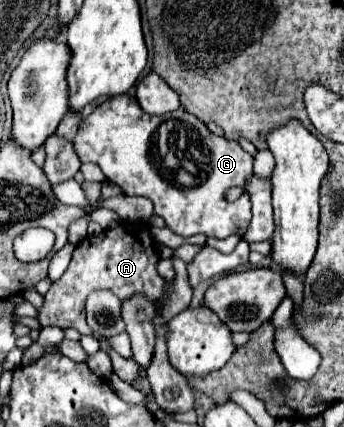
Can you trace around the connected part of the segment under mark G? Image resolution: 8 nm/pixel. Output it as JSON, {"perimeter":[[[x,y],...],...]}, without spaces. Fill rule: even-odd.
{"perimeter":[[[117,95],[109,101],[105,101],[101,107],[97,107],[77,129],[77,135],[73,137],[73,147],[79,155],[79,159],[83,163],[95,163],[101,167],[103,175],[107,181],[115,183],[121,187],[121,191],[125,195],[139,195],[139,197],[147,197],[153,201],[155,207],[155,215],[163,217],[165,225],[177,233],[177,235],[197,235],[203,233],[207,237],[217,237],[217,239],[225,239],[229,235],[239,235],[243,237],[243,233],[249,227],[251,221],[251,201],[249,195],[241,195],[235,201],[227,201],[225,199],[225,191],[229,187],[243,187],[249,177],[253,175],[253,157],[249,153],[245,153],[241,149],[241,145],[237,141],[229,141],[225,137],[217,137],[215,133],[211,133],[207,129],[207,125],[203,121],[199,121],[195,115],[187,113],[183,107],[179,107],[173,113],[165,113],[165,115],[149,115],[145,113],[137,99],[131,95]],[[167,139],[171,153],[177,157],[179,165],[177,165],[177,179],[181,179],[177,185],[171,181],[175,171],[169,171],[169,175],[163,175],[163,169],[167,169],[163,165],[163,159],[159,157],[157,151],[157,143]]]}

